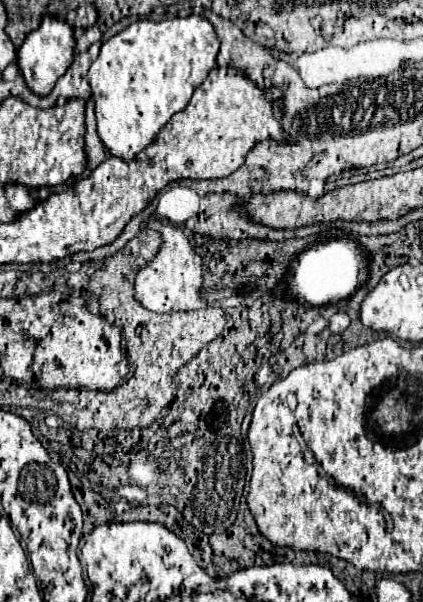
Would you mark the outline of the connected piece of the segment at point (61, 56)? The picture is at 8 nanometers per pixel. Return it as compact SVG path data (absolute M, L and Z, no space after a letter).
M45 16L43 22L41 22L41 26L37 30L33 30L31 34L27 34L25 42L17 50L17 64L21 68L21 74L23 74L23 78L27 82L27 86L35 94L39 94L39 96L51 94L55 82L71 66L71 62L73 62L73 50L75 50L73 28L67 22L63 22L63 20L57 20L53 16Z

